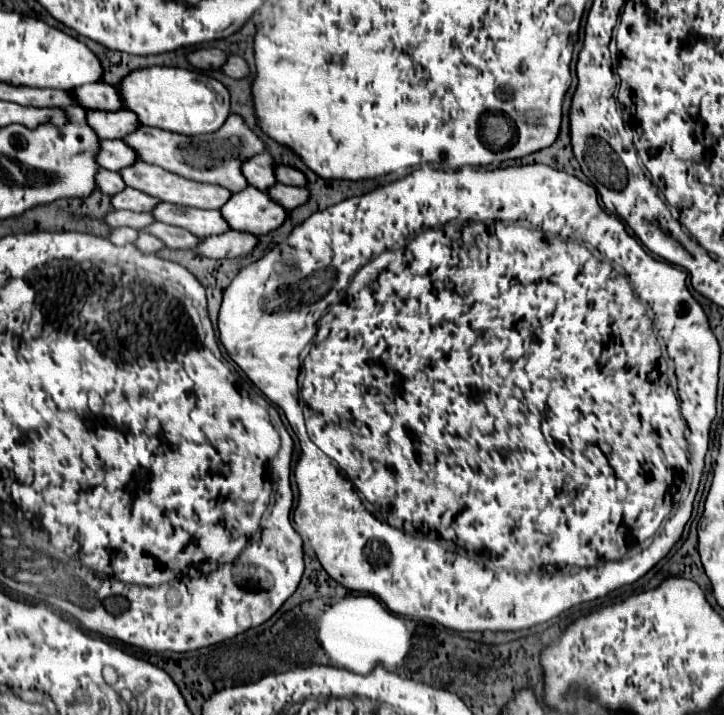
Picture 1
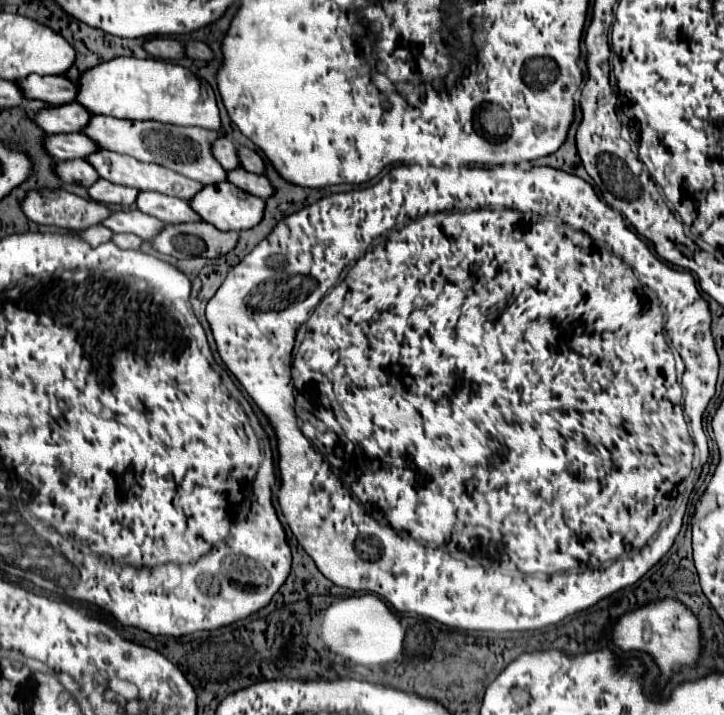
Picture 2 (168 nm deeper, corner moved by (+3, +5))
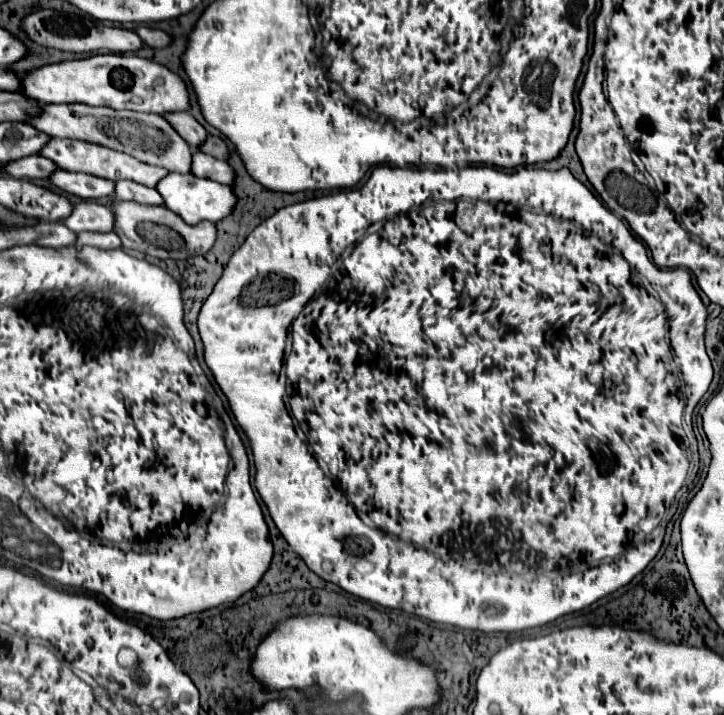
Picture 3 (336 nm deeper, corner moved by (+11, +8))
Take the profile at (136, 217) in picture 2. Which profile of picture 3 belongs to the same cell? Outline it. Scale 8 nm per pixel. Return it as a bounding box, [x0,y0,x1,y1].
[60,202,114,234]

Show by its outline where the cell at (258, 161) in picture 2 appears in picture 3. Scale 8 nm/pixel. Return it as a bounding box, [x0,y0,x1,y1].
[198,136,228,160]

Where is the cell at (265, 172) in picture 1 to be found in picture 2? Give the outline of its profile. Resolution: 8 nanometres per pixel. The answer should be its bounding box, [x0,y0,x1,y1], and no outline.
[212,137,240,171]

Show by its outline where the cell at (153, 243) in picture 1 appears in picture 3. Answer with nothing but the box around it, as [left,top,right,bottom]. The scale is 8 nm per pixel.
[74,232,120,250]

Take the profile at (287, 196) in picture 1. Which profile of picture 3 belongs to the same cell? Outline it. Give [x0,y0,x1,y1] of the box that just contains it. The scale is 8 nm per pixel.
[192,150,232,186]

